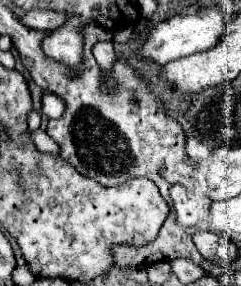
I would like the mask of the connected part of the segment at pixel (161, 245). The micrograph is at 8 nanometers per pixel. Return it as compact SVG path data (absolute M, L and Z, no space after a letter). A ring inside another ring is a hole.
M171 208L169 218L163 222L159 236L149 242L147 246L113 246L111 248L115 266L127 268L127 266L147 266L161 258L189 258L201 268L207 266L207 260L199 256L195 244L193 244L193 228L181 228L175 220L175 210Z

